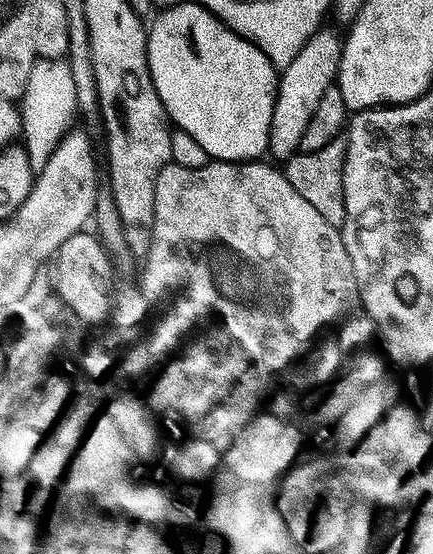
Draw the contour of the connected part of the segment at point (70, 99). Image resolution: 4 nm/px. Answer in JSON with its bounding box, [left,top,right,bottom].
[19,58,76,176]

